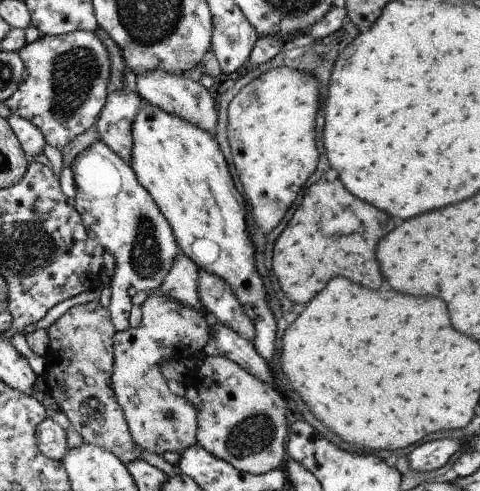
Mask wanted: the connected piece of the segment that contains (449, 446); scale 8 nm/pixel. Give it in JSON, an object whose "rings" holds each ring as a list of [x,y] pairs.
{"rings":[[[444,437],[444,439],[434,439],[426,443],[421,443],[416,449],[410,452],[408,456],[408,463],[414,471],[434,471],[444,467],[450,457],[454,453],[458,453],[460,449],[460,441],[452,439],[452,437]]]}

